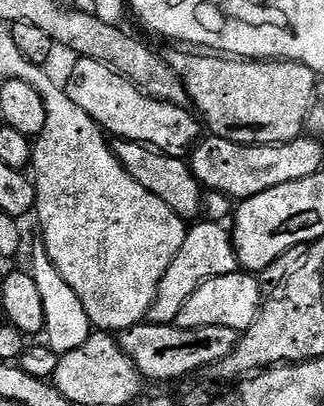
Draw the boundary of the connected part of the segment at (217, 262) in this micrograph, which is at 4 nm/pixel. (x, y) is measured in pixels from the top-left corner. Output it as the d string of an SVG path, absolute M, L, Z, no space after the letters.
M211 220L192 223L188 227L185 242L181 242L181 250L177 250L169 270L165 270L165 278L161 278L157 286L157 294L147 311L146 323L174 324L177 314L181 314L181 306L185 306L189 294L193 294L201 282L237 271L240 271L239 259L230 231L223 224L215 224Z

